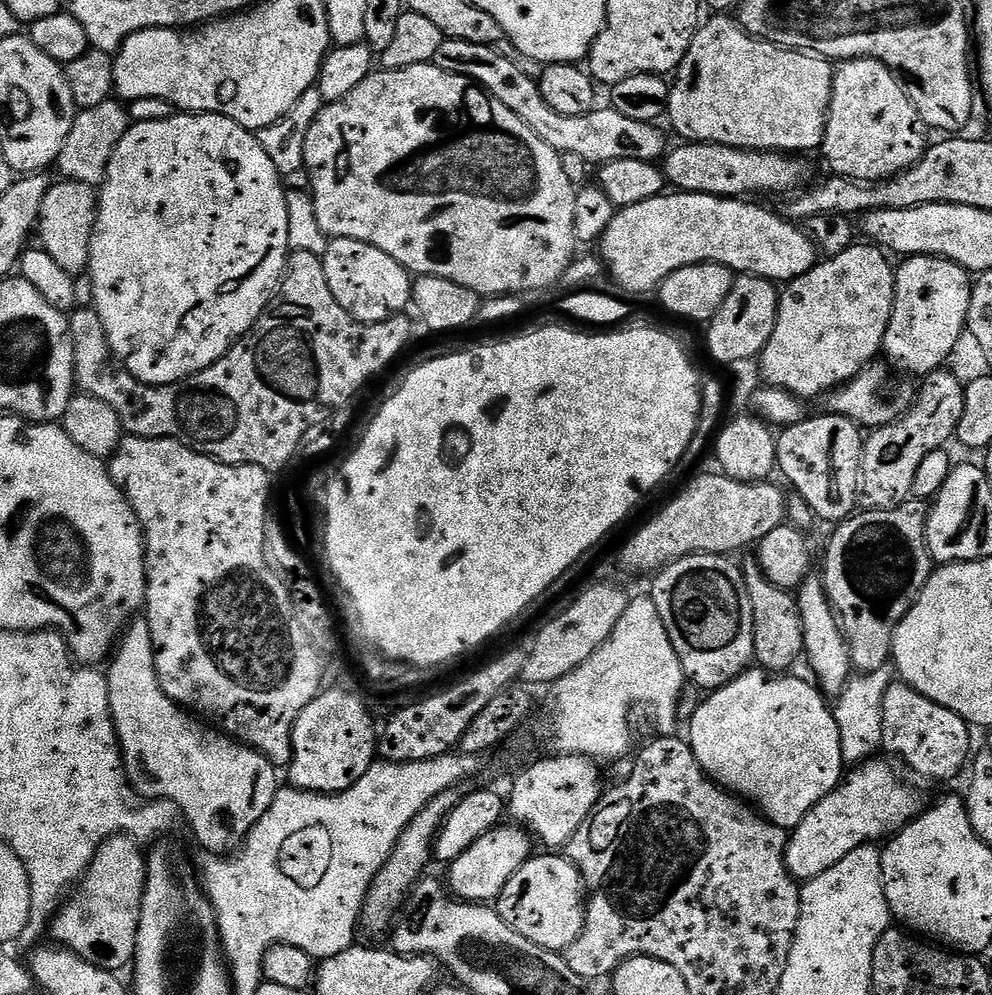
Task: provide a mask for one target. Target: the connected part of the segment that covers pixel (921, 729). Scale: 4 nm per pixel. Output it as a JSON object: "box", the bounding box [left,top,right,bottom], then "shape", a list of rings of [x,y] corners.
{"box":[882,683,974,780],"shape":[[[895,683],[888,684],[886,698],[882,702],[883,751],[888,751],[889,757],[901,756],[914,775],[925,776],[928,780],[948,780],[963,768],[965,771],[974,752],[970,725],[954,714],[954,710],[946,710],[938,706],[938,702],[930,702],[930,698],[918,694],[918,690],[909,684]]]}

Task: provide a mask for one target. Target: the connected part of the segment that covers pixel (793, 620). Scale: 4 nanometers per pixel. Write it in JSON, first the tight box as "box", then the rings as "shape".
{"box":[742,559,804,674],"shape":[[[755,559],[743,561],[742,571],[746,594],[750,594],[750,610],[754,610],[755,663],[769,674],[787,673],[804,656],[804,631],[797,597],[770,582]]]}

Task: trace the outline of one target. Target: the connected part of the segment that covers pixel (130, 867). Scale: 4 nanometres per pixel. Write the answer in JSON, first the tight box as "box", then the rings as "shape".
{"box":[50,834,148,973],"shape":[[[123,834],[119,836],[109,836],[94,854],[94,858],[90,862],[87,872],[84,873],[84,877],[79,880],[75,885],[74,891],[63,901],[62,907],[51,918],[50,936],[56,939],[53,941],[55,941],[57,945],[69,948],[71,952],[78,954],[86,962],[90,962],[99,968],[107,968],[109,972],[119,973],[121,971],[120,968],[126,967],[127,964],[129,967],[129,965],[133,963],[136,954],[136,935],[138,934],[138,926],[140,925],[140,907],[142,906],[142,898],[144,897],[144,880],[148,877],[146,856],[143,851],[140,853],[140,848],[141,845],[130,836]]]}

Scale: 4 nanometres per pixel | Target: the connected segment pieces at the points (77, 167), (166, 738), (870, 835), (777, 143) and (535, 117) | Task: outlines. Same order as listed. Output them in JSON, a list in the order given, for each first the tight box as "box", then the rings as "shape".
[{"box":[58,98,130,186],"shape":[[[110,98],[98,106],[90,106],[77,111],[76,120],[60,151],[58,169],[60,168],[59,175],[63,179],[93,186],[104,183],[106,170],[110,166],[110,158],[118,142],[122,142],[122,138],[128,133],[130,127],[128,112],[123,107],[127,108],[119,99]]]},{"box":[106,618,278,854],"shape":[[[136,618],[129,623],[124,629],[118,643],[114,648],[114,655],[111,657],[110,663],[106,668],[108,678],[108,697],[110,698],[110,714],[112,721],[116,727],[116,737],[120,743],[120,756],[124,760],[124,774],[128,777],[128,783],[133,789],[136,788],[141,792],[141,797],[148,800],[168,800],[176,805],[179,815],[188,819],[188,824],[192,827],[192,832],[196,835],[196,840],[205,848],[208,854],[232,854],[239,849],[240,845],[250,834],[250,830],[262,818],[262,814],[266,814],[266,810],[270,810],[270,806],[274,802],[278,791],[278,783],[276,784],[277,765],[271,764],[267,758],[256,749],[248,747],[247,744],[241,744],[232,739],[227,734],[221,734],[219,731],[213,730],[207,723],[201,722],[195,715],[189,714],[180,705],[175,704],[171,698],[166,695],[160,685],[160,679],[156,673],[156,659],[154,658],[154,642],[150,634],[150,626],[147,619]]]},{"box":[784,758,920,882],"shape":[[[873,758],[855,765],[846,779],[829,796],[822,798],[797,828],[791,829],[784,861],[797,882],[818,878],[818,874],[830,870],[842,862],[850,850],[858,850],[863,844],[887,841],[920,815],[919,794],[896,777],[887,759],[880,759]]]},{"box":[666,14,833,154],"shape":[[[716,14],[697,28],[668,94],[666,120],[688,142],[808,154],[824,142],[833,65],[823,56],[782,48],[744,31],[731,15]]]},{"box":[434,39,665,166],"shape":[[[444,39],[438,46],[438,54],[434,61],[439,68],[450,74],[465,76],[474,80],[488,95],[494,97],[510,114],[518,114],[546,146],[550,146],[561,154],[578,154],[590,166],[609,164],[622,158],[635,160],[659,161],[665,155],[664,136],[656,129],[655,123],[634,122],[634,118],[626,118],[626,114],[618,114],[610,106],[597,107],[590,114],[582,114],[578,118],[570,118],[570,114],[558,114],[558,110],[550,110],[542,98],[542,90],[537,77],[522,74],[507,58],[502,58],[495,47],[474,42]]]}]

